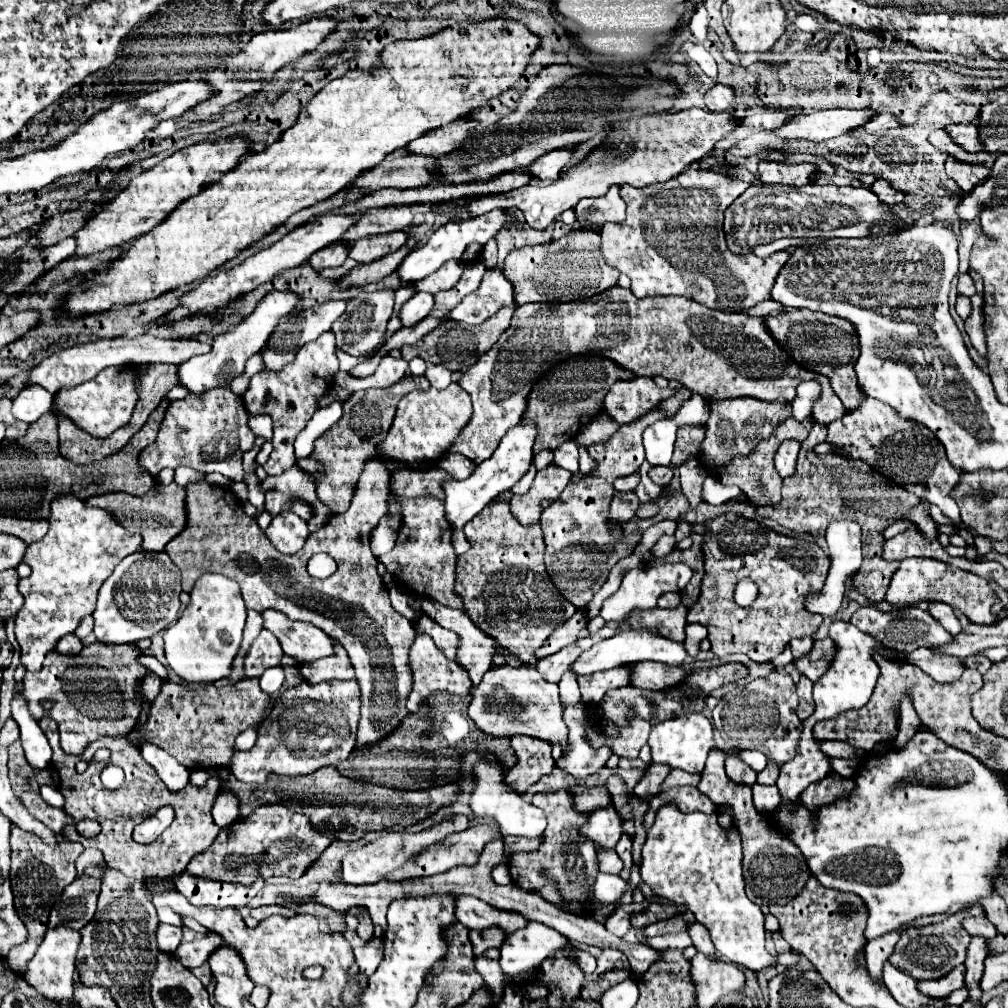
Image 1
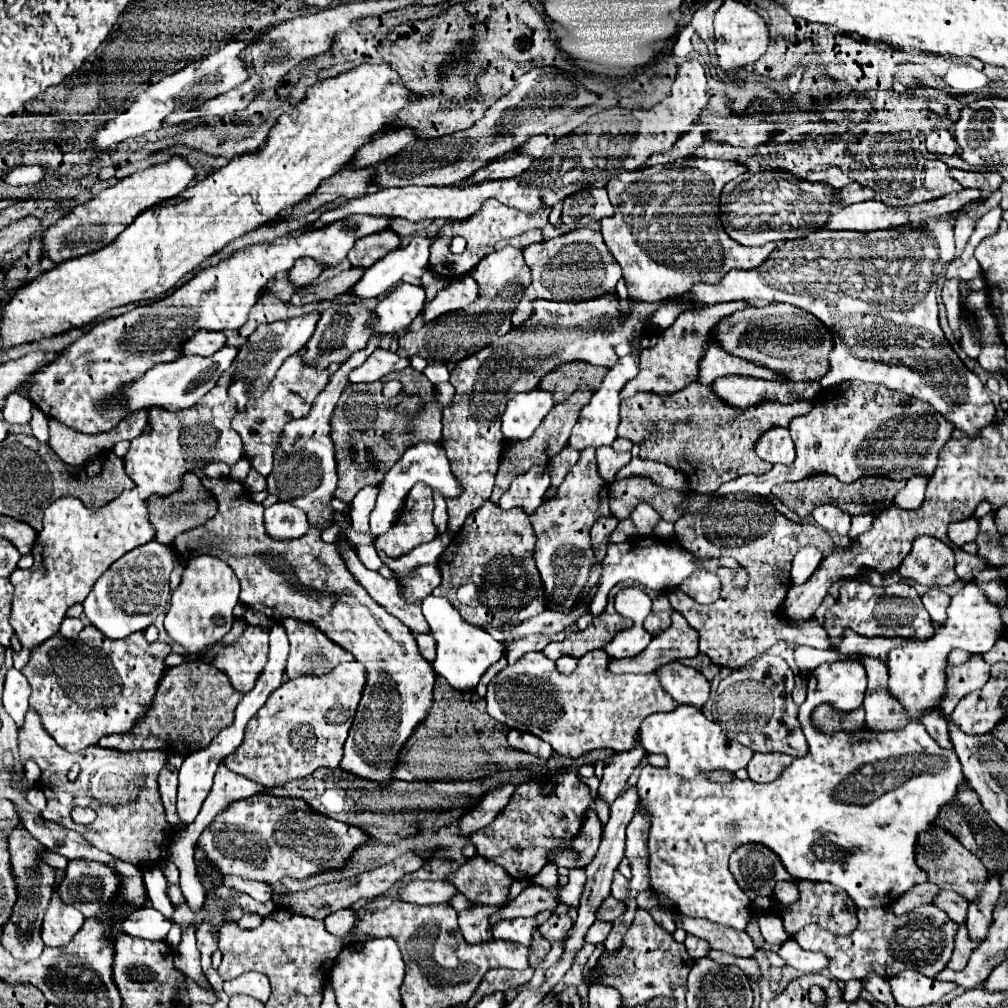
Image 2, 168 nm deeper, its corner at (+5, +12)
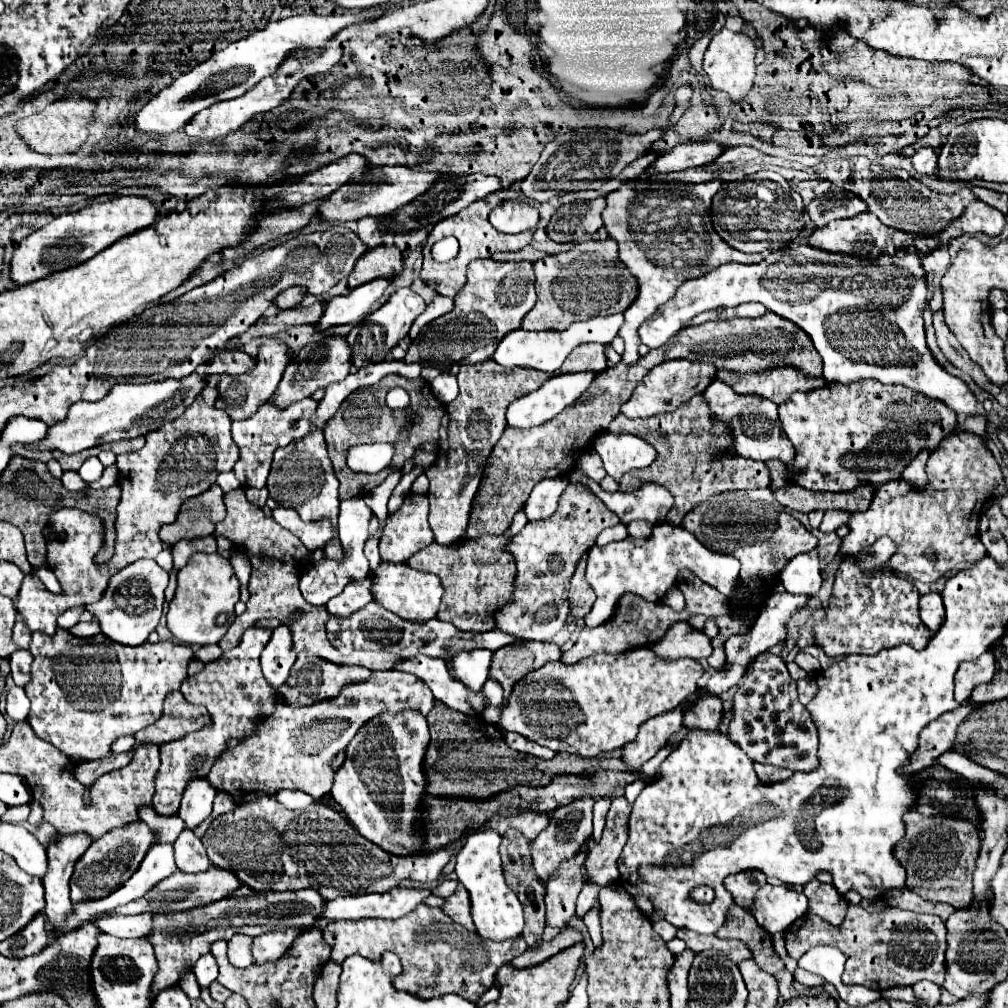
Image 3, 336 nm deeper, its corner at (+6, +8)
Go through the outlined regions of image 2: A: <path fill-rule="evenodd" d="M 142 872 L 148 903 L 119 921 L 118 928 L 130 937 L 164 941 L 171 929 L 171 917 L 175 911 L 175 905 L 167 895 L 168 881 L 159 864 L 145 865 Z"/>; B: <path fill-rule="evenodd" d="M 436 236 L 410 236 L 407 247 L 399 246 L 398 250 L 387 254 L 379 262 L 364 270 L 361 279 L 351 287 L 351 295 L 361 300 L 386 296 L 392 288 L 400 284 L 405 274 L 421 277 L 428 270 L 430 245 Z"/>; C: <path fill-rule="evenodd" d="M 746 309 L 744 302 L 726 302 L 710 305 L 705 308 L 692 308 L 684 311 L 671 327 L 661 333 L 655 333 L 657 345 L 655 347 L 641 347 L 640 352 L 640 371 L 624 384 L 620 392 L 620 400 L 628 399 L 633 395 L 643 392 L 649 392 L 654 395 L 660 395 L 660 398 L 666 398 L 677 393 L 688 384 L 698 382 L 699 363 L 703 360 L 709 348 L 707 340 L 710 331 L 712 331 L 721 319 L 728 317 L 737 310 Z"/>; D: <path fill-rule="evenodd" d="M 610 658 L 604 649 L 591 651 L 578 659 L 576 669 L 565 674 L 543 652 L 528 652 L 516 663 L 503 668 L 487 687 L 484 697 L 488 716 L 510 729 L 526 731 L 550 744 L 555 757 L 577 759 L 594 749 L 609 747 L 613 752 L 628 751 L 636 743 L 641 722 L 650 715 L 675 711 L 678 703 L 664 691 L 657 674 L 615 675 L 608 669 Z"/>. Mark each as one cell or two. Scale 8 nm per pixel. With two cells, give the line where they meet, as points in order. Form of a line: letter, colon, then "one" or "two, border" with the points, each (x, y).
A: two, border (148, 903), (159, 911), (170, 920)
B: one
C: one
D: one

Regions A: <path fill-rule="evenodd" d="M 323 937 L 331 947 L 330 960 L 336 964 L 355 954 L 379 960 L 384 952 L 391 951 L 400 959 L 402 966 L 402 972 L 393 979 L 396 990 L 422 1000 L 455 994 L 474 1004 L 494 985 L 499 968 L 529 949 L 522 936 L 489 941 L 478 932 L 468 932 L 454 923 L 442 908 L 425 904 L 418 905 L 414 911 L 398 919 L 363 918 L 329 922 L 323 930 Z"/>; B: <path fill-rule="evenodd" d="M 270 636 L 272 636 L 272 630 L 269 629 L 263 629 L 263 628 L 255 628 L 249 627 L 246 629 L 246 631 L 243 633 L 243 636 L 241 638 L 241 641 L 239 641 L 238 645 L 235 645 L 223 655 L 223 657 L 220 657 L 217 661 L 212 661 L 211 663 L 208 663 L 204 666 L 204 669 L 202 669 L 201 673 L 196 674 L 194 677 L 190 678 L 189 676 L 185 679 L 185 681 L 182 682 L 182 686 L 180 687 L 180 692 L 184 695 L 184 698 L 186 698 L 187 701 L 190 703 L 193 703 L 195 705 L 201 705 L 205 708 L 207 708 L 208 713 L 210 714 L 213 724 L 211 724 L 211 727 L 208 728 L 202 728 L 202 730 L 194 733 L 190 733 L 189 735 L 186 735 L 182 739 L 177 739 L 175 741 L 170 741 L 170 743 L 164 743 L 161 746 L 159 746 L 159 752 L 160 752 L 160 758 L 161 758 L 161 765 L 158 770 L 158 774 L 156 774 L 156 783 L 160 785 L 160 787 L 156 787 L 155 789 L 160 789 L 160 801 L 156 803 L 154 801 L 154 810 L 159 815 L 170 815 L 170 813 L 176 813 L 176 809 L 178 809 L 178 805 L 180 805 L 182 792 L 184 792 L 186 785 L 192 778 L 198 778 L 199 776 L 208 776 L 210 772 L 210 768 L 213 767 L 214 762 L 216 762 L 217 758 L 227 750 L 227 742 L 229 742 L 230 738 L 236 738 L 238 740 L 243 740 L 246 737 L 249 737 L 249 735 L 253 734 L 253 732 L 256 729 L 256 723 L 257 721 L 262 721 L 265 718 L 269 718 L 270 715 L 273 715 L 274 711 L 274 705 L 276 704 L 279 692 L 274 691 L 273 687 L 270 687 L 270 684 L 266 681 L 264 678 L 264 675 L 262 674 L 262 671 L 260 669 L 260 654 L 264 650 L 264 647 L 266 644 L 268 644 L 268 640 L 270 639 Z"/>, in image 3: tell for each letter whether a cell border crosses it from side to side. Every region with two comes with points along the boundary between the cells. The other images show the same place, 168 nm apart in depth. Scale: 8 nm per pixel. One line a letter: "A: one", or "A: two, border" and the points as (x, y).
A: one
B: one

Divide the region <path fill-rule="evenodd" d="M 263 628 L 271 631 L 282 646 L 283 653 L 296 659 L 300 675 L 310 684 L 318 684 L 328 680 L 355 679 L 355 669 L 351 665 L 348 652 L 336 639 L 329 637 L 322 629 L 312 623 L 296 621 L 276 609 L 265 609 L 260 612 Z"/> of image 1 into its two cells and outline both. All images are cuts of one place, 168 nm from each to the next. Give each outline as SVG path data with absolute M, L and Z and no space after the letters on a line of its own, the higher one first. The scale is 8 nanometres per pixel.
M265 609L265 611L260 612L260 615L262 615L263 628L271 631L277 637L278 642L282 646L283 653L296 659L298 664L332 655L332 638L324 633L322 629L312 625L312 623L290 619L282 614L281 611L276 611L276 609Z
M332 638L332 644L332 655L296 665L306 682L318 684L328 680L355 679L355 669L348 652L336 639Z

